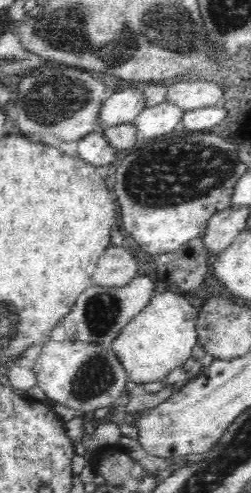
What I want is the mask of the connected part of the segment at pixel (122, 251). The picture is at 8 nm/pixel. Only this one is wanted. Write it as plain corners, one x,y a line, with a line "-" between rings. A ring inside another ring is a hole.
111,245
99,258
91,280
99,286
125,286
137,275
136,258
124,247

